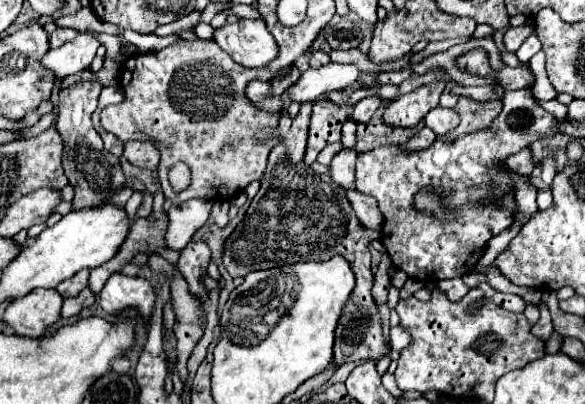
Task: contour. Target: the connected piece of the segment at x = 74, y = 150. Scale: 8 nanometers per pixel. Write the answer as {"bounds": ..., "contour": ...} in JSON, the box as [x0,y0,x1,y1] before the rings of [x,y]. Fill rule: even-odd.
{"bounds":[56,80,124,210],"contour":[[[80,80],[72,84],[68,90],[60,92],[60,116],[56,130],[62,138],[64,152],[62,152],[62,168],[64,174],[68,176],[68,182],[74,186],[74,198],[72,198],[72,208],[82,210],[82,208],[94,208],[106,204],[108,198],[120,188],[124,188],[124,174],[118,158],[108,158],[108,152],[104,150],[102,138],[92,126],[92,112],[98,106],[98,94],[102,90],[102,84],[94,80]]]}

